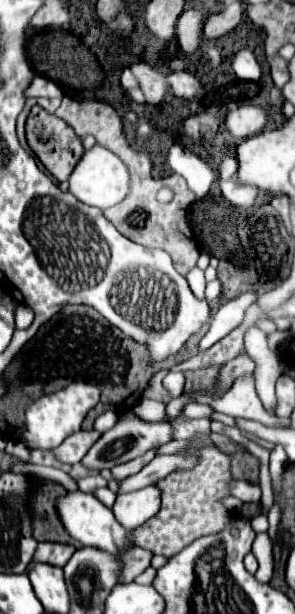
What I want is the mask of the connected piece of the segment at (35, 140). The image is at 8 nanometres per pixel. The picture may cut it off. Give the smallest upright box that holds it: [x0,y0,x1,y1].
[26,105,84,181]

